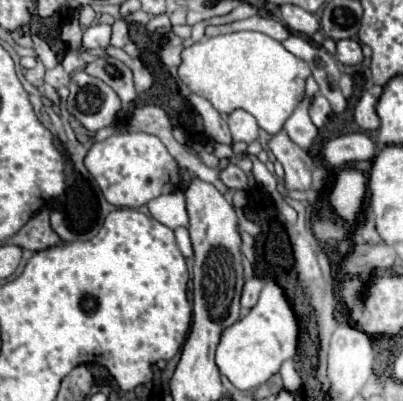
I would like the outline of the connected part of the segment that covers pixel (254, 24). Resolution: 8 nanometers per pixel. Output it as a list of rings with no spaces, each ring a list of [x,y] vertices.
[[[252,16],[246,20],[222,24],[222,26],[206,26],[206,36],[212,38],[218,34],[228,34],[228,32],[238,32],[238,30],[258,30],[258,32],[272,36],[274,40],[280,40],[280,42],[290,36],[290,30],[280,20],[276,20],[272,16]]]

